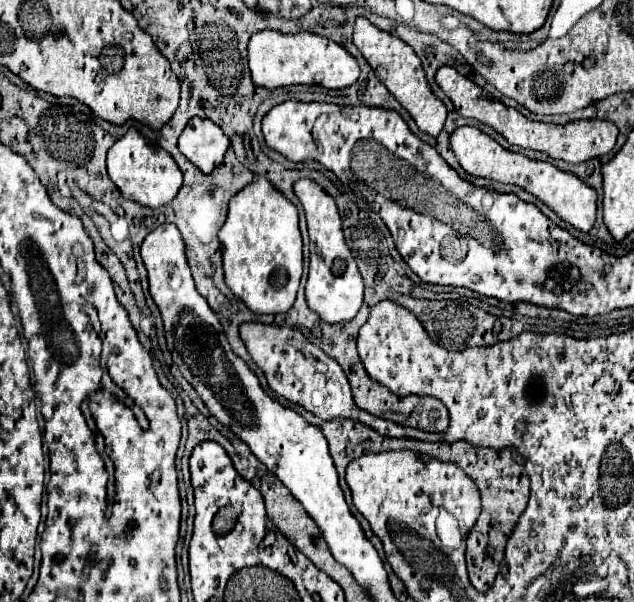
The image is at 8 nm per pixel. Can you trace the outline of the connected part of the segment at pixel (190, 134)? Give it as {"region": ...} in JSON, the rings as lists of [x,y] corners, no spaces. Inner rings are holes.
{"region":[[[191,118],[179,138],[181,154],[203,174],[211,174],[223,162],[227,148],[229,138],[207,118]]]}

